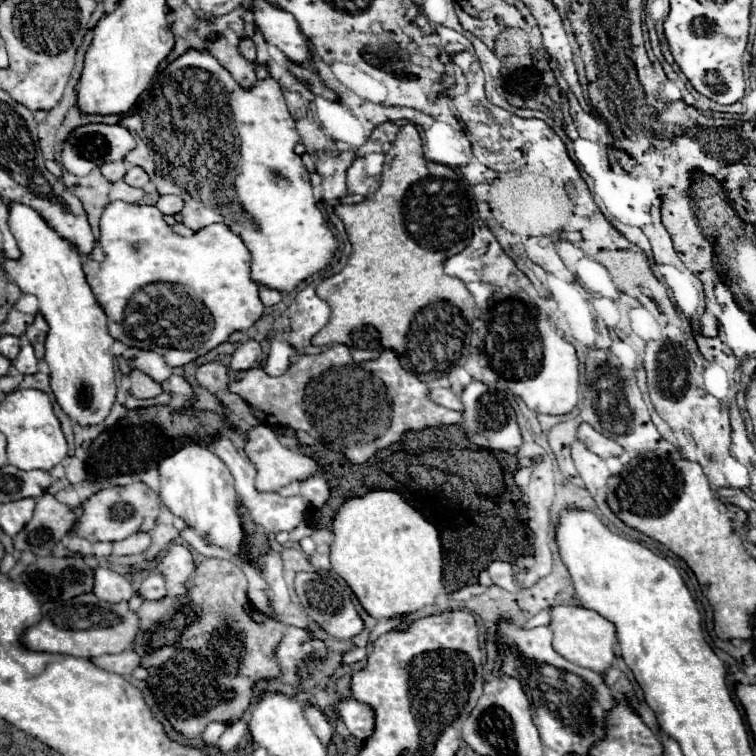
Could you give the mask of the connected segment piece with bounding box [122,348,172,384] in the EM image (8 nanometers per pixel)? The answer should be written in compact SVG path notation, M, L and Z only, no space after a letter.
M126 348L122 356L126 358L126 362L132 368L148 374L154 382L162 384L172 374L172 368L168 368L166 362L162 360L162 356L158 356L156 352L146 352L146 350L138 350L138 348Z

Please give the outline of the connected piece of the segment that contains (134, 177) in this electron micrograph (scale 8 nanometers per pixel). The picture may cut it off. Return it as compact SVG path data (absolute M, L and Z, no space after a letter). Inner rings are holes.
M128 166L128 172L124 176L124 182L130 184L130 186L136 186L136 188L144 188L150 182L150 178L148 178L148 174L146 174L144 168Z

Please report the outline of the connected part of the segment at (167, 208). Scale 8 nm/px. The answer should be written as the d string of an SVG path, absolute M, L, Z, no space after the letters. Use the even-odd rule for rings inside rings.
M160 196L156 202L156 208L162 214L176 214L182 210L182 206L184 206L184 200L180 196Z

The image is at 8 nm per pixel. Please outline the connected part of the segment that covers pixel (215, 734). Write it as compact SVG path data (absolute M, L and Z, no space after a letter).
M210 722L210 724L208 724L208 728L204 730L202 738L204 738L204 742L206 742L206 744L216 744L216 742L218 742L218 738L222 736L222 732L224 732L224 730L226 730L226 724Z

